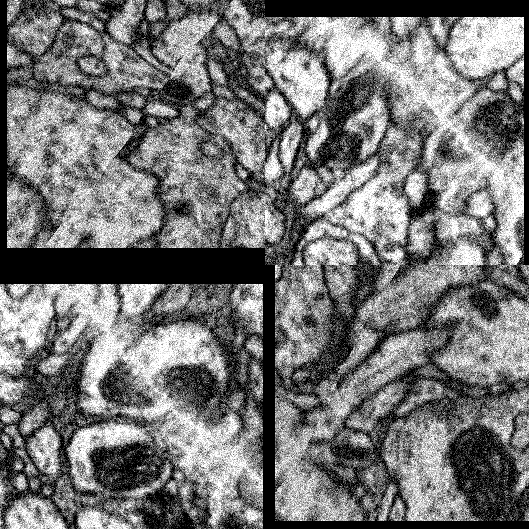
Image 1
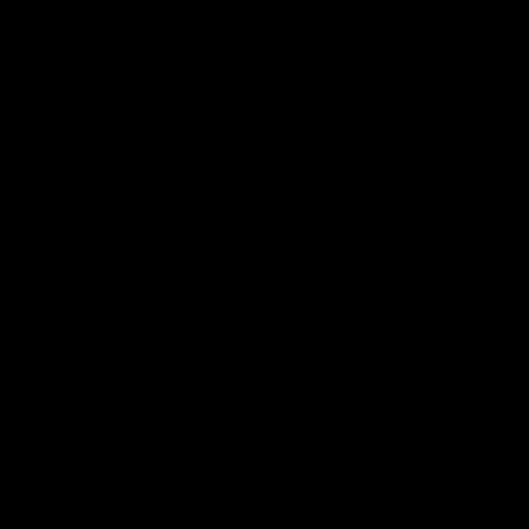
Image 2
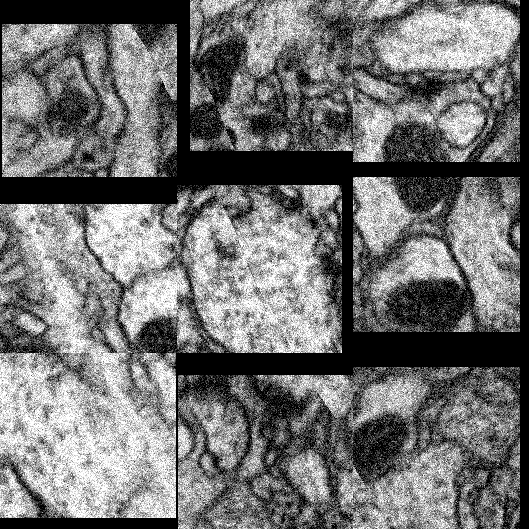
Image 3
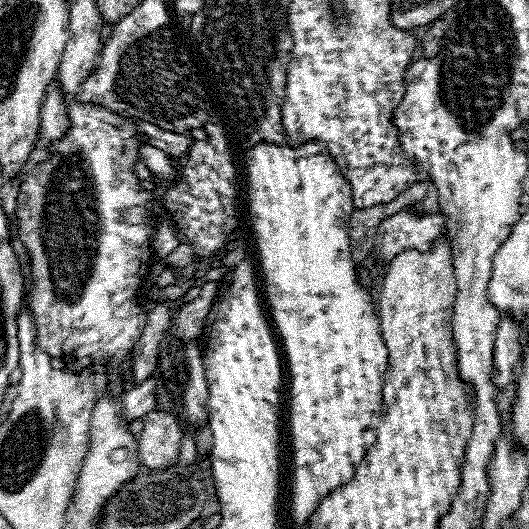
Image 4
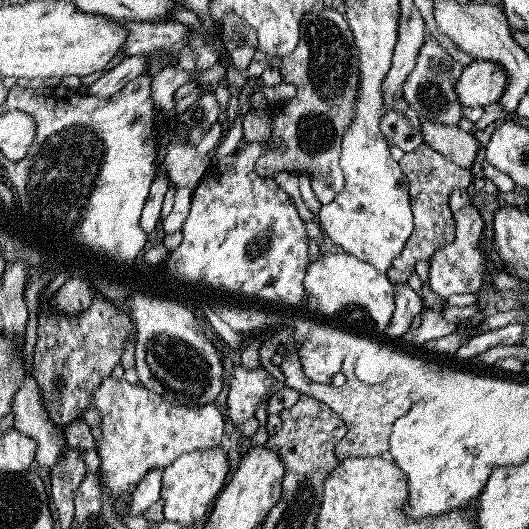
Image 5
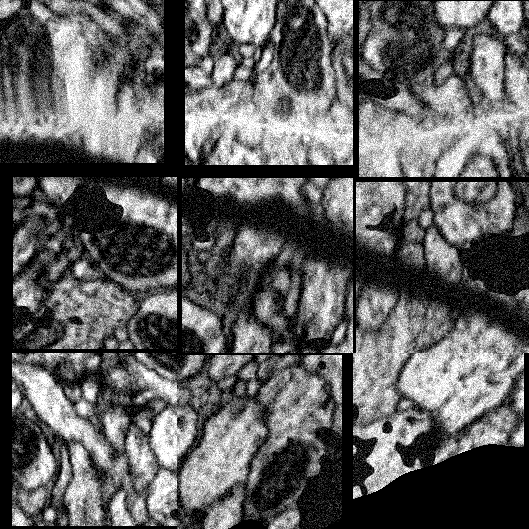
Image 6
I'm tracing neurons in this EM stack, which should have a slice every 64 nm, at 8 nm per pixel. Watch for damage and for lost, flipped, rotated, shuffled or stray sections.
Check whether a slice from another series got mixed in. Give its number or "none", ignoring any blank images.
4

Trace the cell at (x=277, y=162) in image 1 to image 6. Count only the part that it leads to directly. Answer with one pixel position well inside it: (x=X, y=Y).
(x=519, y=85)

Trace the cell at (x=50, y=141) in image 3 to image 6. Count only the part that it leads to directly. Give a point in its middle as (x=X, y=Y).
(x=453, y=98)

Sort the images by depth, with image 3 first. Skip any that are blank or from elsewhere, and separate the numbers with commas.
3, 5, 6, 1

